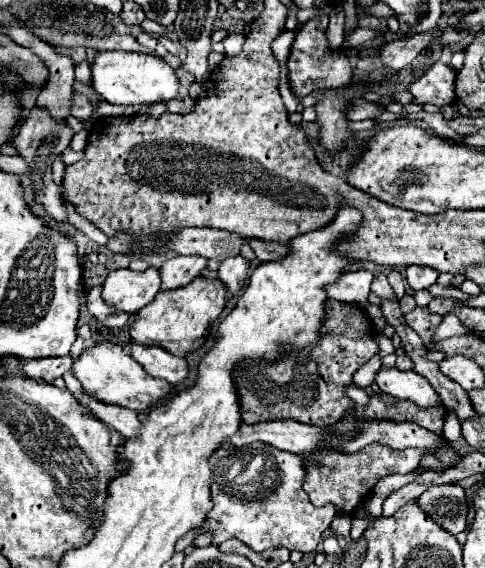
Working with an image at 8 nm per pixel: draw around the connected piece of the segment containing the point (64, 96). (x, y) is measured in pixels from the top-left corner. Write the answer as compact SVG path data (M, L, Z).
M26 34L22 36L24 46L30 46L36 56L44 60L44 64L50 70L48 84L38 94L38 106L44 106L50 110L54 118L68 118L70 116L70 90L74 84L74 62L68 56L58 54L50 44Z

